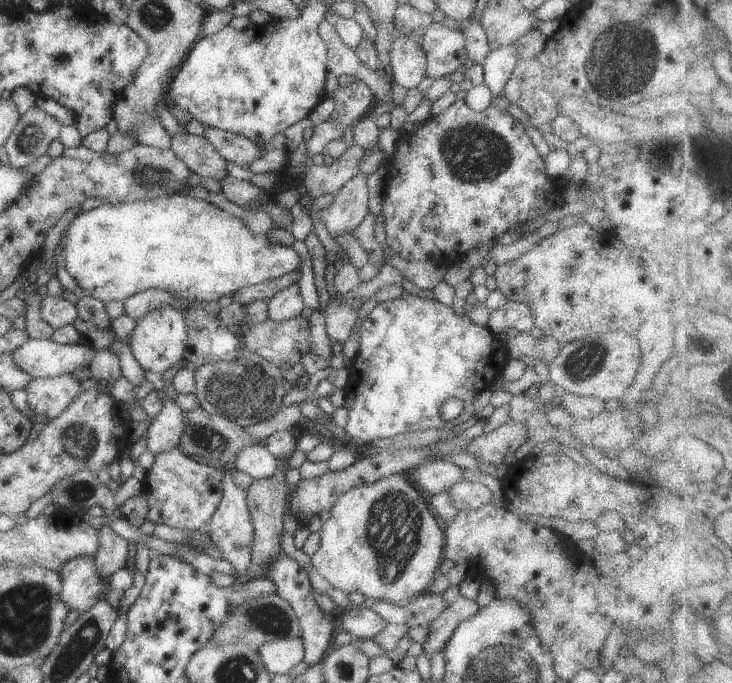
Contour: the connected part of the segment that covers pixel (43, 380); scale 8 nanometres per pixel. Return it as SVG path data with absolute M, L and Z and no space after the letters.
M71 374L35 377L24 390L28 406L38 416L53 419L83 391L81 382Z

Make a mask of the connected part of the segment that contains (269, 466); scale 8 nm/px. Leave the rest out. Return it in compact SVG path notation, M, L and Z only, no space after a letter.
M252 443L241 448L232 466L249 474L253 479L263 479L276 472L277 458L270 454L265 443Z

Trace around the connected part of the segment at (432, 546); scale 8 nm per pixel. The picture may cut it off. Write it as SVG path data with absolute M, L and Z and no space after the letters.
M402 473L381 478L376 482L351 488L341 494L329 510L331 517L323 522L320 548L311 556L320 576L334 589L347 594L361 592L365 598L386 601L393 605L407 604L427 591L439 574L444 560L445 534L426 505L424 497Z

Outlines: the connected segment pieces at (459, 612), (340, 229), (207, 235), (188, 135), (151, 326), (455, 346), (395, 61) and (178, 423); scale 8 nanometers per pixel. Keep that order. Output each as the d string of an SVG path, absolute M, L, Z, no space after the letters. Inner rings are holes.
M459 595L446 610L429 624L430 636L423 644L423 650L431 656L443 650L456 627L464 620L472 618L479 611L477 601Z
M360 171L339 192L331 206L321 210L321 220L332 234L352 233L369 210L367 174Z
M172 195L171 197L164 197L154 200L147 200L147 201L126 201L124 203L106 203L104 202L103 205L92 209L88 212L80 212L80 214L77 215L77 218L68 226L68 228L65 228L65 231L63 232L63 235L59 239L60 241L63 240L65 248L62 248L61 256L63 258L64 263L64 269L68 272L68 274L77 282L78 286L84 290L84 293L86 295L93 296L95 299L100 299L103 303L106 302L112 302L112 300L121 300L124 301L127 298L130 298L130 296L134 296L134 294L138 294L139 292L144 292L148 289L162 289L170 292L170 294L176 294L180 300L184 300L184 306L186 306L186 302L188 304L192 302L200 302L200 303L207 303L218 300L218 298L222 298L226 295L232 295L235 293L239 288L258 284L264 280L268 279L274 279L278 278L280 276L284 276L286 273L290 273L292 271L298 271L300 268L300 264L302 263L302 260L300 256L297 254L297 252L292 249L292 246L284 246L278 243L273 243L265 234L256 234L253 233L250 230L250 227L241 219L238 218L236 215L227 213L226 211L223 211L221 208L218 208L215 204L209 203L208 201L205 201L203 199L197 199L195 197L191 197L190 195L183 196L183 195Z
M191 129L171 135L171 149L191 172L200 174L202 179L216 178L221 181L228 175L227 160L206 137L194 135Z
M164 306L160 310L148 312L144 318L137 321L134 330L129 334L128 344L135 359L140 363L145 372L150 370L160 374L174 366L180 359L183 359L187 333L188 326L185 313L172 308L172 306Z
M406 292L400 298L378 303L361 322L357 357L349 364L348 396L343 404L349 414L345 430L352 440L366 443L402 433L452 429L476 413L471 406L474 396L492 387L508 359L505 343L487 326L475 324L467 314L458 316L452 306L435 298L421 298ZM449 398L462 400L466 406L456 418L445 421L441 406Z
M404 34L397 36L390 65L394 84L407 89L417 87L427 76L427 56L419 39Z
M166 398L162 410L151 420L144 433L147 449L157 455L179 447L184 430L185 412L171 399Z

